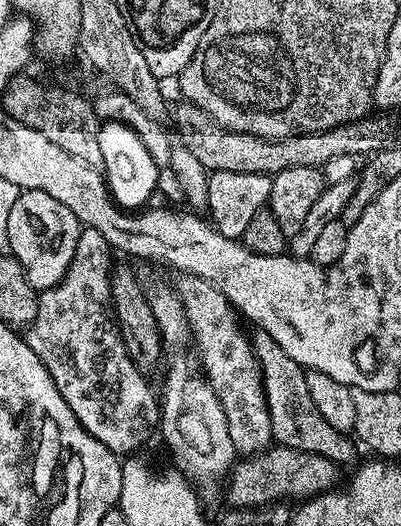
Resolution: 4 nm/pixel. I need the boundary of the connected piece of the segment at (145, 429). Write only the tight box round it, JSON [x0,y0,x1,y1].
[26,228,160,455]

